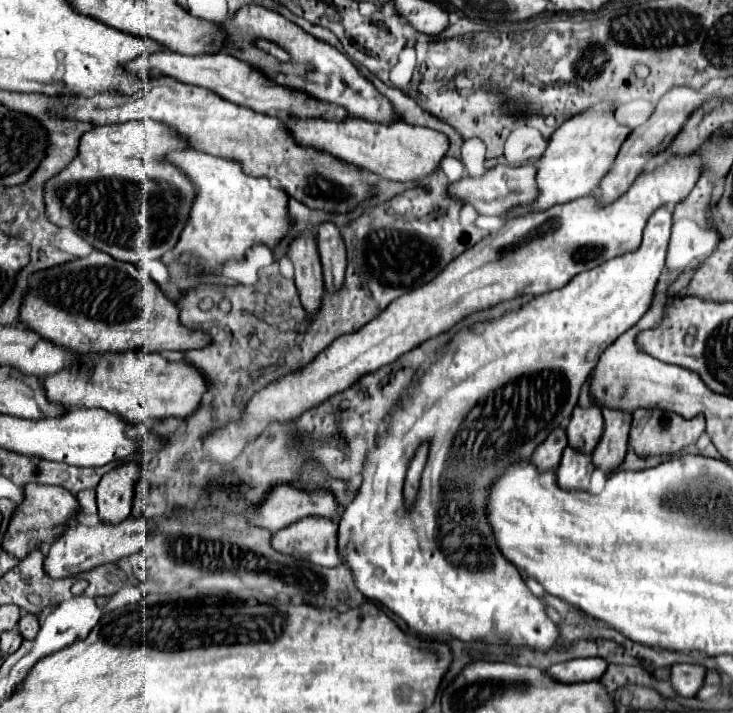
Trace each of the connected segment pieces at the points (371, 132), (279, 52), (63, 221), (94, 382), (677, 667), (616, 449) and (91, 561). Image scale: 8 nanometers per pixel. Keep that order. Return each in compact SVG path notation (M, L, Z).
M286 114L282 116L282 120L288 124L288 130L294 134L298 144L314 146L318 150L330 152L332 156L344 160L346 164L370 170L382 178L396 182L410 182L434 174L436 170L440 170L440 162L450 146L448 138L442 132L424 126L406 124L402 120L392 124L378 124L350 116L348 120L342 122L330 122L322 118L296 120L294 116L286 116Z
M260 40L260 48L264 48L270 56L274 56L274 58L280 60L280 62L288 62L288 60L290 60L288 52L284 52L278 44L268 44L268 40Z
M124 122L112 126L98 126L86 132L80 140L78 156L72 164L48 180L46 184L46 214L48 220L60 228L70 228L72 232L80 234L86 242L90 242L96 250L110 254L122 262L138 264L144 252L158 250L160 242L160 256L172 250L184 230L188 220L188 212L192 206L192 196L196 196L194 184L188 184L188 178L174 166L164 160L168 152L190 148L188 140L180 136L174 128L168 128L160 122Z
M122 352L122 354L90 354L86 356L86 364L92 364L90 370L66 370L56 376L48 376L44 380L44 388L48 392L48 400L58 400L68 408L104 408L112 414L122 416L126 422L146 422L148 418L188 418L194 414L194 408L200 408L204 394L208 392L204 374L186 360L168 362L160 354L144 354L144 352Z
M674 664L672 666L672 686L682 696L696 696L704 686L706 668L698 664Z
M604 408L602 414L604 414L606 428L602 440L598 442L592 454L592 462L594 468L600 468L606 474L610 474L624 462L628 450L628 432L630 432L632 414L622 410L610 410L610 408Z
M126 518L120 524L102 524L96 526L82 526L76 524L74 528L68 528L60 540L56 540L46 558L44 558L44 570L50 578L66 578L80 572L88 572L92 568L98 568L108 562L116 562L124 556L130 556L132 552L138 552L144 548L148 540L148 524L144 518Z

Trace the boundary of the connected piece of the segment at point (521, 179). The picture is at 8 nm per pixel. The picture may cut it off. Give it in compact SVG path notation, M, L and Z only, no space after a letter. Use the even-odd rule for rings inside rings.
M526 164L520 168L510 168L510 166L496 166L488 170L480 178L460 178L458 182L452 182L450 194L454 198L460 198L476 208L478 214L488 214L488 216L506 216L516 208L516 204L528 204L528 200L536 200L536 166Z

